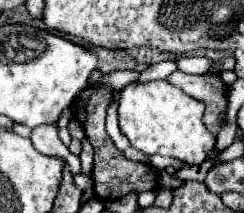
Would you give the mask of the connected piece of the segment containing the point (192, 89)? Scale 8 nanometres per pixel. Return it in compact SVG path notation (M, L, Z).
M176 70L166 80L172 82L172 86L184 90L188 96L202 100L206 104L206 118L204 118L206 126L220 128L218 118L226 110L228 100L226 100L226 86L218 76L192 76Z

